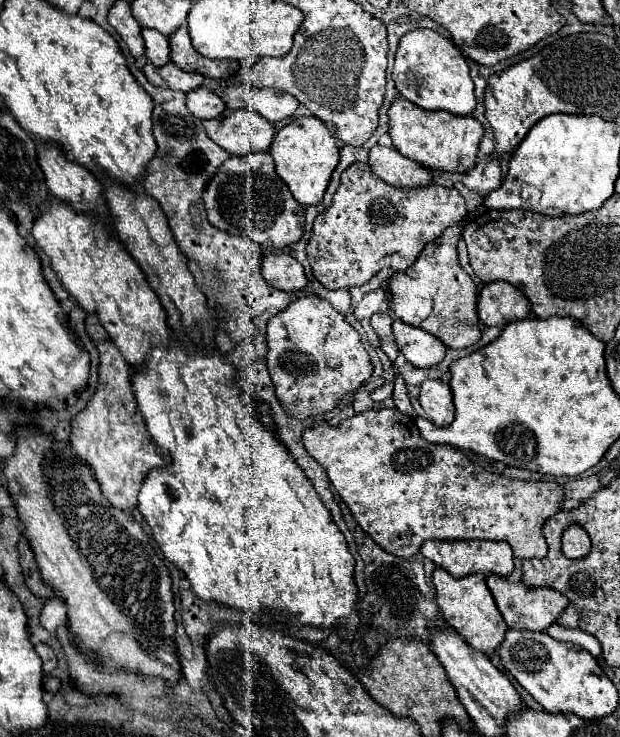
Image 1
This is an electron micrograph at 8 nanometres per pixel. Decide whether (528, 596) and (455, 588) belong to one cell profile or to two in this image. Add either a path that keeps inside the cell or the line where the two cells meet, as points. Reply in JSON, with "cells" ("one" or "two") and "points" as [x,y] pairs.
{"cells":"two","points":[[486,576],[487,587],[493,594],[495,603],[508,629]]}

